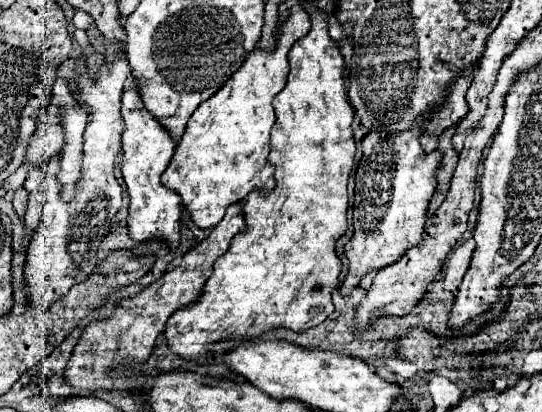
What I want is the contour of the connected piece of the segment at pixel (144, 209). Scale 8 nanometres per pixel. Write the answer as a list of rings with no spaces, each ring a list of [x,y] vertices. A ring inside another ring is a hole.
[[[132,86],[122,94],[122,120],[124,120],[124,134],[122,134],[122,178],[126,182],[126,190],[130,196],[128,206],[128,236],[134,242],[150,242],[162,240],[174,252],[180,244],[180,196],[162,186],[160,176],[168,168],[176,142],[160,128],[158,120],[142,108],[142,100],[138,96],[138,88]]]

